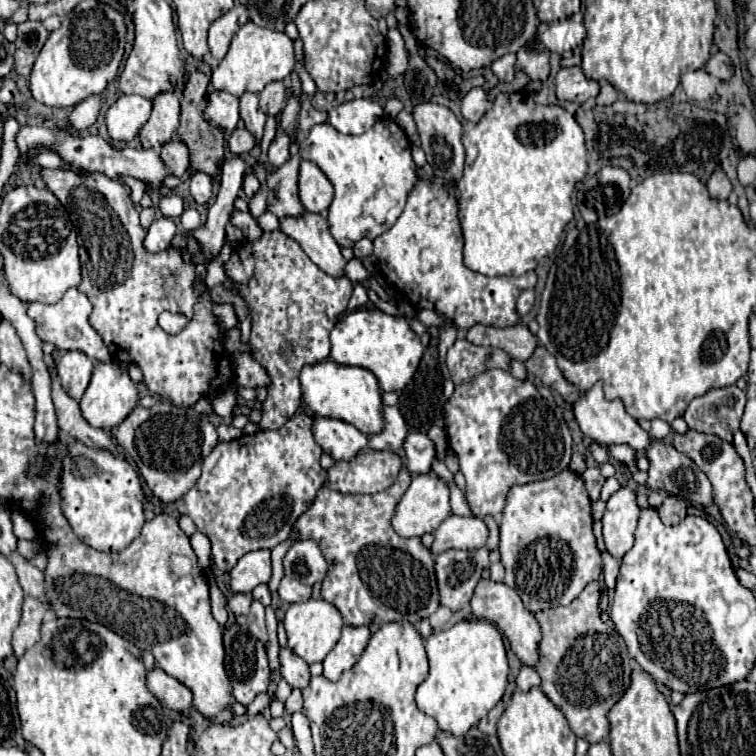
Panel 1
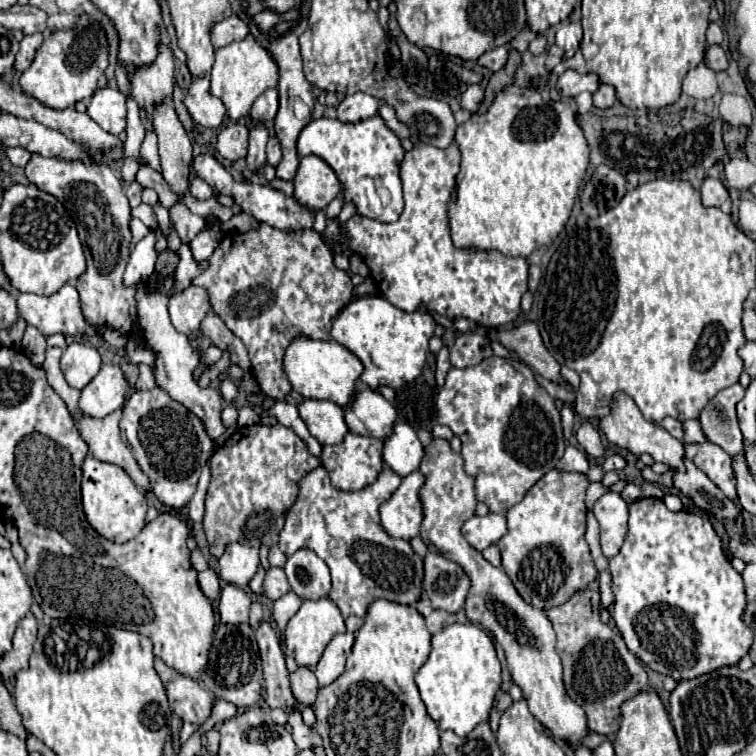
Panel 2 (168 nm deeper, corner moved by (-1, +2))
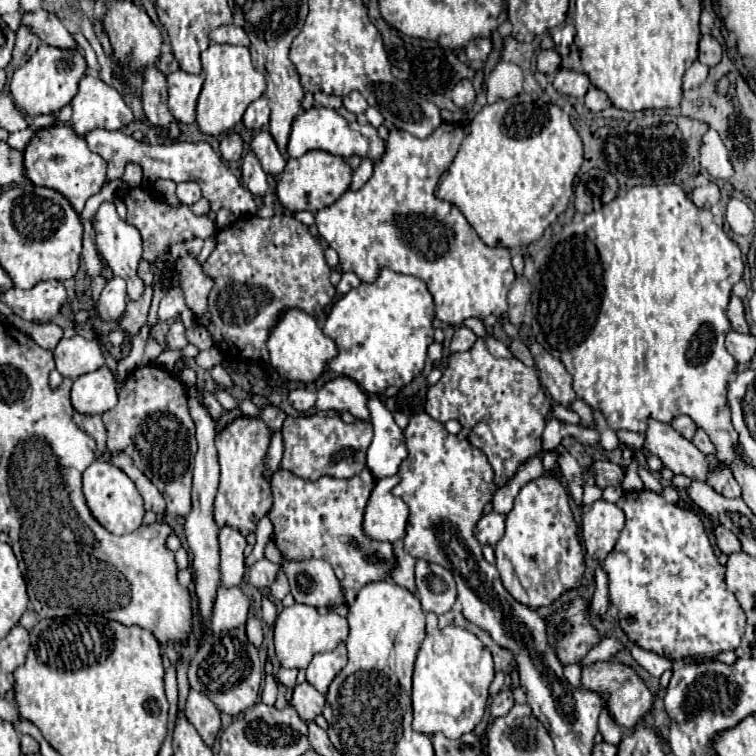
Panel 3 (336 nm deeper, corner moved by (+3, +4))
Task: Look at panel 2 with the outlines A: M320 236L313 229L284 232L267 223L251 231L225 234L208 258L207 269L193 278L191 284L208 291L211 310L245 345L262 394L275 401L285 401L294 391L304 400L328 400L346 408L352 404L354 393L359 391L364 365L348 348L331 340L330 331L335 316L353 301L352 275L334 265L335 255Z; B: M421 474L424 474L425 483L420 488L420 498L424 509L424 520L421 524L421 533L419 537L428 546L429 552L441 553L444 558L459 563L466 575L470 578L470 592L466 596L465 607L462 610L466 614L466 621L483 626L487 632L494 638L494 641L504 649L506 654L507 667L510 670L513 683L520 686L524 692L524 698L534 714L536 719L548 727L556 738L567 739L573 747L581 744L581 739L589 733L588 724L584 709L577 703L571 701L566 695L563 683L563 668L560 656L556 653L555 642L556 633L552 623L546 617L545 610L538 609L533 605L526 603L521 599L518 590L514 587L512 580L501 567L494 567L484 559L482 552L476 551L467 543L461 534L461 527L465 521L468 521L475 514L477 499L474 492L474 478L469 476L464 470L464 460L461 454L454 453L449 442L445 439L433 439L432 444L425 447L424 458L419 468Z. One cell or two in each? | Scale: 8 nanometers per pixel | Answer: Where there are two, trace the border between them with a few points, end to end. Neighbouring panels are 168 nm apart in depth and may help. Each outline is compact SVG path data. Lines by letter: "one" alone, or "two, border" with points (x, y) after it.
A: two, border (330, 340), (312, 339), (307, 335), (298, 335), (284, 349), (283, 370), (293, 390)
B: one

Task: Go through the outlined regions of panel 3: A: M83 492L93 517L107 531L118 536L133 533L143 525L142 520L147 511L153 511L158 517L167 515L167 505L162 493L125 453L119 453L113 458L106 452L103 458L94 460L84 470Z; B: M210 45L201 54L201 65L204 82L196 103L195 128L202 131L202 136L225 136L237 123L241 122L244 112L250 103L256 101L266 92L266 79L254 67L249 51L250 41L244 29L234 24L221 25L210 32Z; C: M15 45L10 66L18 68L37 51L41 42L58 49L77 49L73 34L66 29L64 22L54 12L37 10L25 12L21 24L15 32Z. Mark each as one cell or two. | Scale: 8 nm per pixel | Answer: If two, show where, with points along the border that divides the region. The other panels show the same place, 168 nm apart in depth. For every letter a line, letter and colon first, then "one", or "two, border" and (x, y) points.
A: two, border (103, 458), (114, 463), (133, 482), (142, 499), (145, 511)
B: two, border (211, 42), (242, 45), (248, 48)
C: two, border (21, 24), (28, 25), (41, 41)

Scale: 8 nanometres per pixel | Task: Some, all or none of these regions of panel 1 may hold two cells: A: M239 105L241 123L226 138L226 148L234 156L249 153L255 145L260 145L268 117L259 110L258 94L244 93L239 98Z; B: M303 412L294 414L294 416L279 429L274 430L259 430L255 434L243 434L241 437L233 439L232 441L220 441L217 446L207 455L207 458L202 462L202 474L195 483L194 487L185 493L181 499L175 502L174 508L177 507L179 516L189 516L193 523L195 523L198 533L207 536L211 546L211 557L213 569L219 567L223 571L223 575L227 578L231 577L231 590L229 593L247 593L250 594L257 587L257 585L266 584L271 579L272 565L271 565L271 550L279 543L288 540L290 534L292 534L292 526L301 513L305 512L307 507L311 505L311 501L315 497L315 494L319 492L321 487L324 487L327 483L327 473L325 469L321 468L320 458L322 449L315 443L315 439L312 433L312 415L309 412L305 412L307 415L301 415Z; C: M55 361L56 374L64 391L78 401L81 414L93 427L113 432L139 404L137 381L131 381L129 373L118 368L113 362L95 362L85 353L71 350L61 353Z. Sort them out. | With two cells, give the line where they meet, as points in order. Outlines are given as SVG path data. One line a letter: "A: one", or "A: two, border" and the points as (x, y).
A: two, border (241, 122), (254, 138), (256, 144)
B: two, border (270, 550), (268, 548), (259, 548), (245, 552), (226, 575)
C: two, border (95, 362), (86, 389), (79, 401)

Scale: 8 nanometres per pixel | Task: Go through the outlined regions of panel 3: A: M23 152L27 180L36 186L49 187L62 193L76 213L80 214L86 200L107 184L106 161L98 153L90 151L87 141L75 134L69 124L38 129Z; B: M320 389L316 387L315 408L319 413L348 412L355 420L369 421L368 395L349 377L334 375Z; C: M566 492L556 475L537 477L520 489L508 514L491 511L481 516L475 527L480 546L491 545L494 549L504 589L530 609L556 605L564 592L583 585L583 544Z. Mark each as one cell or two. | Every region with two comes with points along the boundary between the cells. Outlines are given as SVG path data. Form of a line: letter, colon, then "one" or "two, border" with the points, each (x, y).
A: one
B: one
C: two, border (505, 514), (504, 531), (494, 547)

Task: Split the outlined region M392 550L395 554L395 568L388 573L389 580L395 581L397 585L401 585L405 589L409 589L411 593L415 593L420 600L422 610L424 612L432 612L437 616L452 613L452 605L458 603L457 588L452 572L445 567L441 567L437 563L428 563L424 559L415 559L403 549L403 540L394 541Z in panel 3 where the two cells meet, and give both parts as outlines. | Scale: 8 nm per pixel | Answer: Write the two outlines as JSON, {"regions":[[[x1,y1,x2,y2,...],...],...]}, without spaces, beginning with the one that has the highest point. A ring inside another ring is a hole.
{"regions":[[[403,540,394,541,392,550,395,554,395,568,388,573,389,580,395,581,411,593,417,594,415,584,415,564,416,560,412,555,406,553,403,549]],[[418,559,415,564,415,584,424,612,442,616,454,611,452,605,458,603,457,588,449,569]]]}

